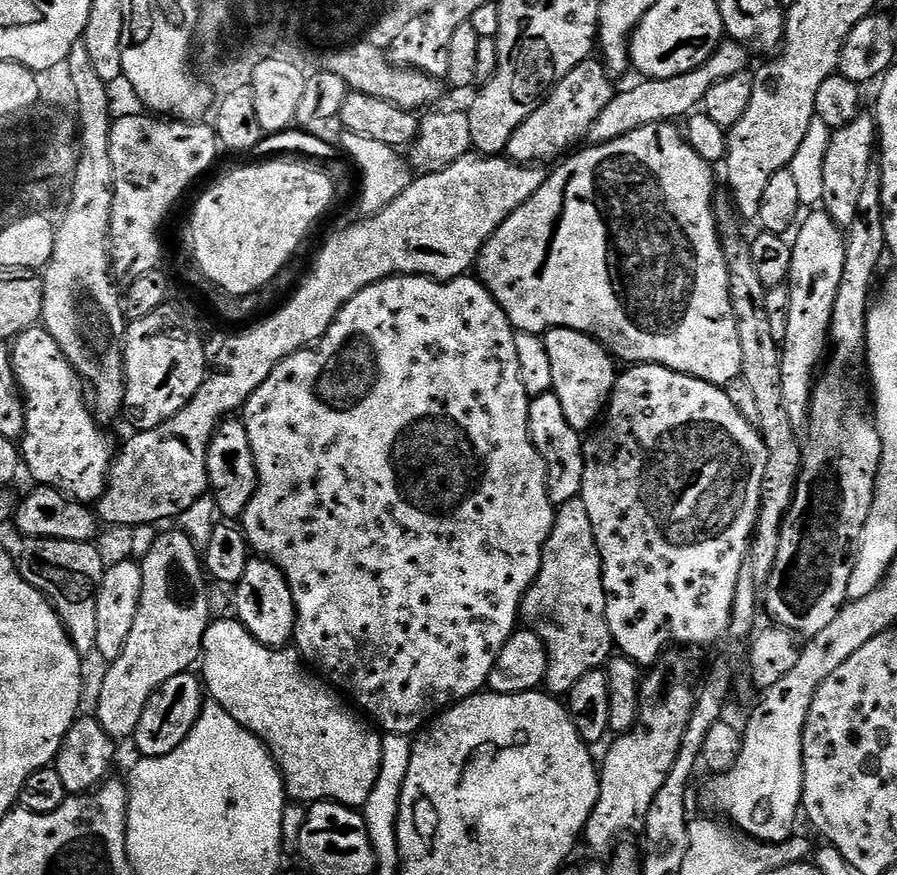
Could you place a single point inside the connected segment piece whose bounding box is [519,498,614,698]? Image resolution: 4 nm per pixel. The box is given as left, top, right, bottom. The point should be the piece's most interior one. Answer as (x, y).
(565, 606)

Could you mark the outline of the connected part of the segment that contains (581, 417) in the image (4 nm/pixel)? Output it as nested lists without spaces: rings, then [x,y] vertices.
[[[552,328],[543,333],[542,339],[546,354],[550,354],[550,367],[554,370],[552,391],[556,393],[558,402],[562,402],[562,414],[566,414],[566,422],[570,422],[576,432],[587,433],[601,419],[612,396],[618,375],[617,361],[597,340],[578,330]]]

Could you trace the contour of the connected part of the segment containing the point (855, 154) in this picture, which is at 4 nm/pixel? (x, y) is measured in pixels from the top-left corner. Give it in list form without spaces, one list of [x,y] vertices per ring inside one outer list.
[[[861,114],[846,126],[835,129],[830,138],[830,146],[819,161],[820,164],[820,200],[823,211],[842,230],[846,230],[854,222],[854,214],[858,214],[858,197],[862,195],[862,185],[866,182],[866,174],[874,166],[874,157],[878,152],[878,133],[876,118],[872,114]]]

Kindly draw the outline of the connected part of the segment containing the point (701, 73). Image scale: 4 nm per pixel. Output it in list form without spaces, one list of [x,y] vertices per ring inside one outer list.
[[[725,39],[714,50],[714,54],[702,66],[690,70],[690,74],[678,74],[674,78],[661,80],[641,79],[641,84],[628,88],[625,92],[617,91],[612,97],[610,106],[602,110],[602,114],[588,131],[587,139],[592,144],[605,144],[614,138],[622,138],[642,126],[680,122],[692,115],[703,105],[706,90],[714,86],[714,82],[722,82],[722,78],[730,78],[730,74],[738,74],[749,67],[749,49],[735,40]]]

